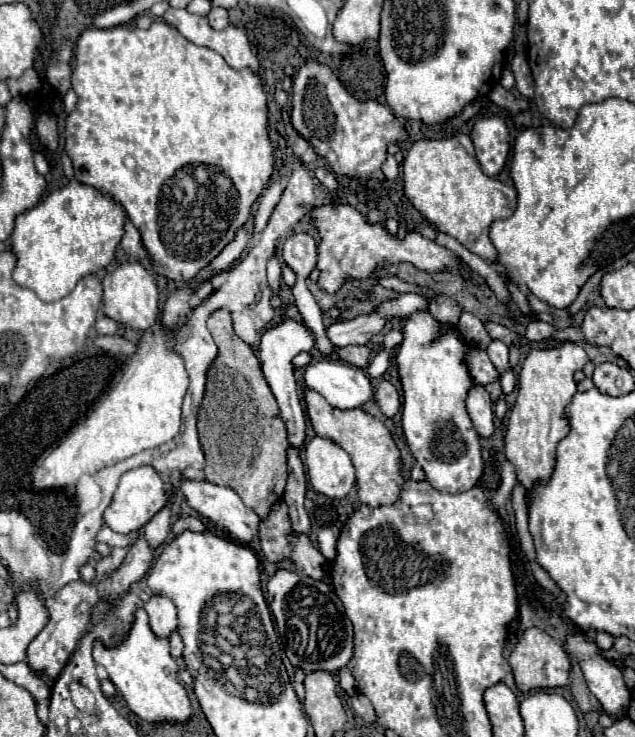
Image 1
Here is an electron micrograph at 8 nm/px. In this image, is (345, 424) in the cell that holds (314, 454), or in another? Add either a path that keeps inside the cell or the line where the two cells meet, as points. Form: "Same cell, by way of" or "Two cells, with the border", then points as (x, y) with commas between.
Two cells, with the border (317, 435), (332, 440), (332, 442), (338, 444), (342, 450), (345, 450), (350, 455), (356, 477), (353, 492)

